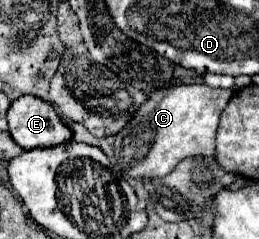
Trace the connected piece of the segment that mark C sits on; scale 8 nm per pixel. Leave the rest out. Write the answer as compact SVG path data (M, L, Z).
M183 83L157 89L139 105L131 121L115 135L115 159L131 177L163 177L185 157L215 155L215 131L231 89L211 89L205 83Z

